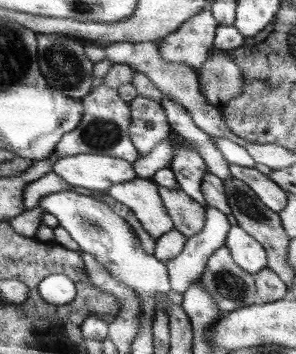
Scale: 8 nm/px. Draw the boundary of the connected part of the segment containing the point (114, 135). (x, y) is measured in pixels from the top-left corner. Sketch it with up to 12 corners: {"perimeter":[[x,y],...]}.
{"perimeter":[[98,86],[82,122],[63,136],[59,158],[84,153],[136,162],[130,108]]}

